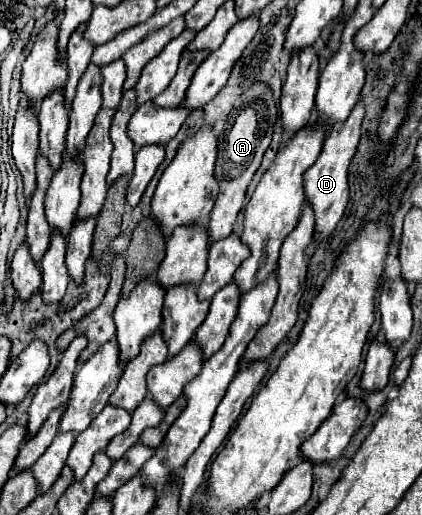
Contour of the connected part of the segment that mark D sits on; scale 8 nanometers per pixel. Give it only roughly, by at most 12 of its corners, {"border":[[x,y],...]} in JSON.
{"border":[[365,105],[333,125],[305,173],[315,241],[335,229],[349,199],[347,169]]}

